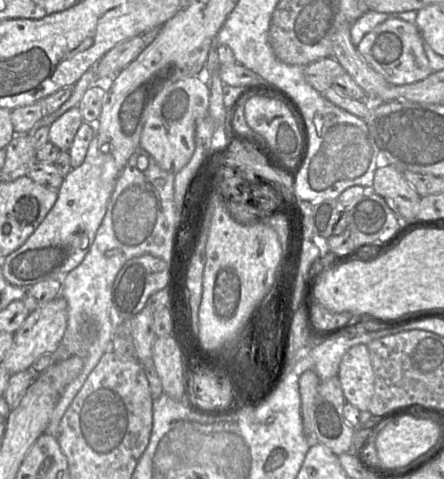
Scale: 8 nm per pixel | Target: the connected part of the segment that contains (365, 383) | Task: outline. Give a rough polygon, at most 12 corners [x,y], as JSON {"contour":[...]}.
{"contour":[[367,345],[344,354],[338,378],[346,402],[368,411],[374,371]]}

